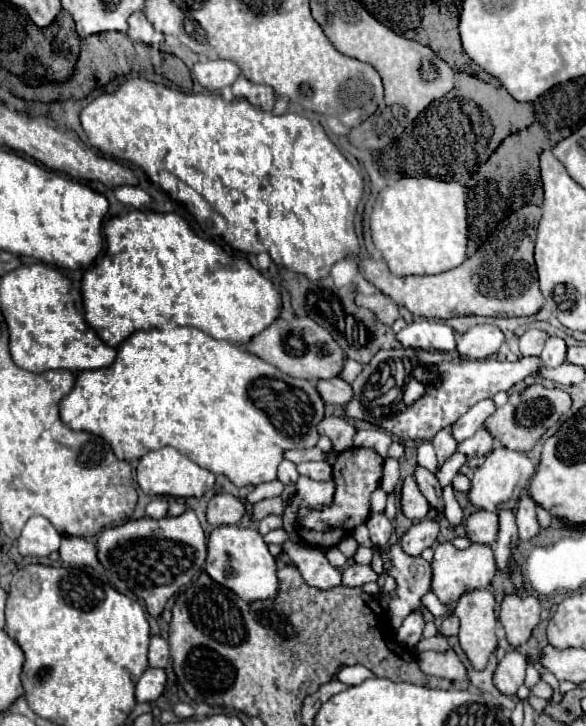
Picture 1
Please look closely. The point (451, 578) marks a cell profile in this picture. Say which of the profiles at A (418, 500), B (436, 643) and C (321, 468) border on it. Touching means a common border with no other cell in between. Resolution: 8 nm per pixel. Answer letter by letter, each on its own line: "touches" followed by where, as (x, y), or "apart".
A: apart
B: apart
C: apart

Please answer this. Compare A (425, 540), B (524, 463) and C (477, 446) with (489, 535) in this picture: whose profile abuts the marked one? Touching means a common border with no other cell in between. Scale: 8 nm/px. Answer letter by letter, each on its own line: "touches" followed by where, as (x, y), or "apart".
A: apart
B: touches (487, 510)
C: apart

